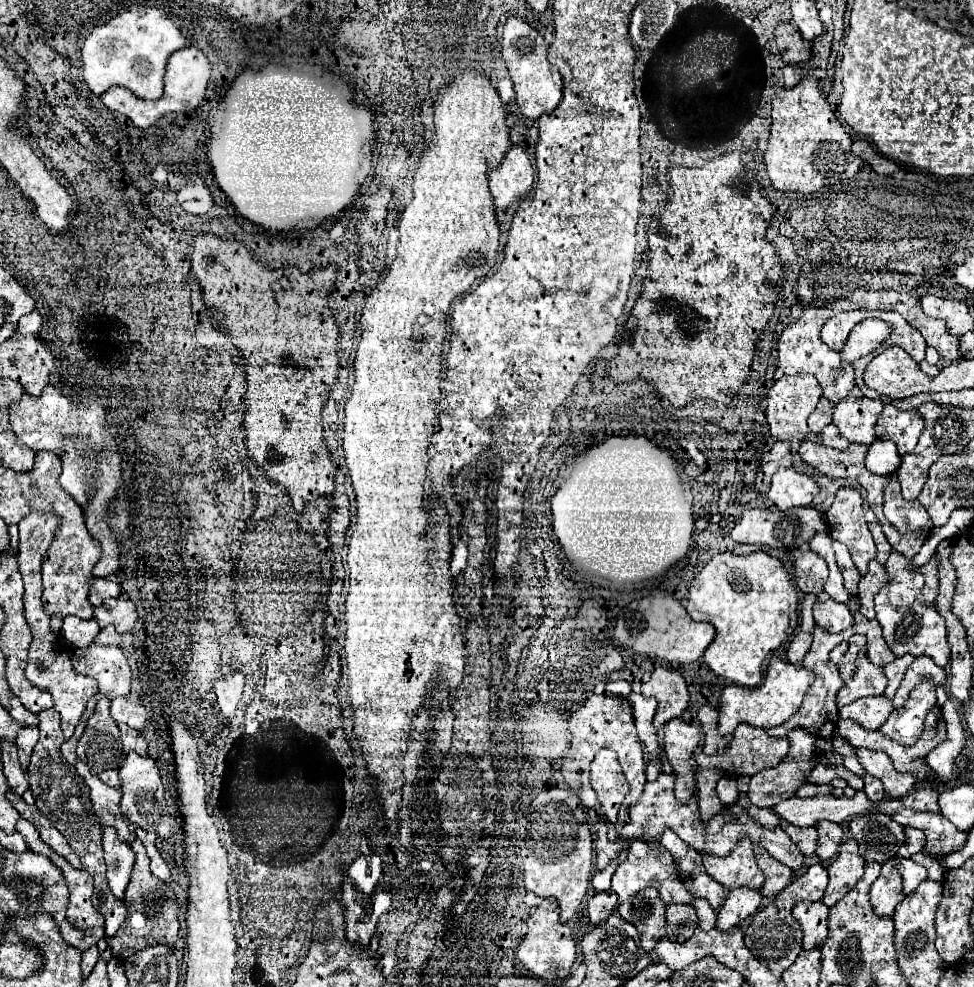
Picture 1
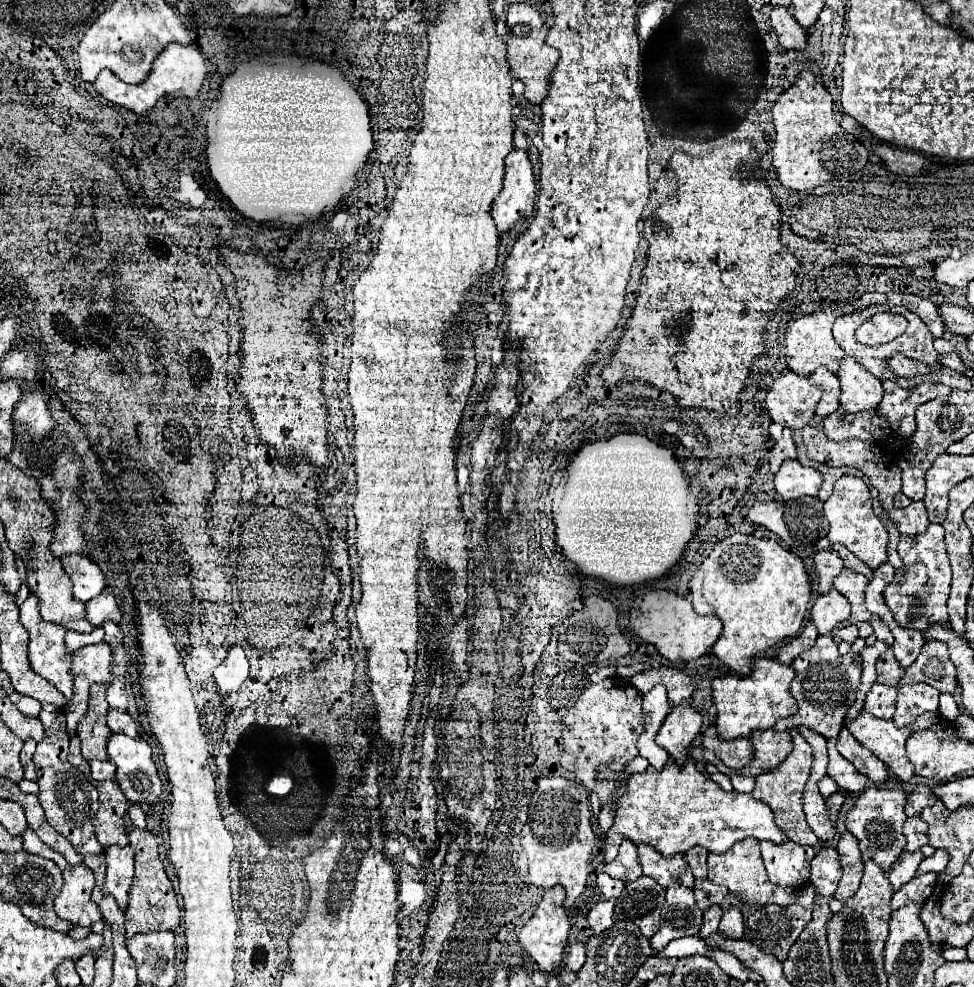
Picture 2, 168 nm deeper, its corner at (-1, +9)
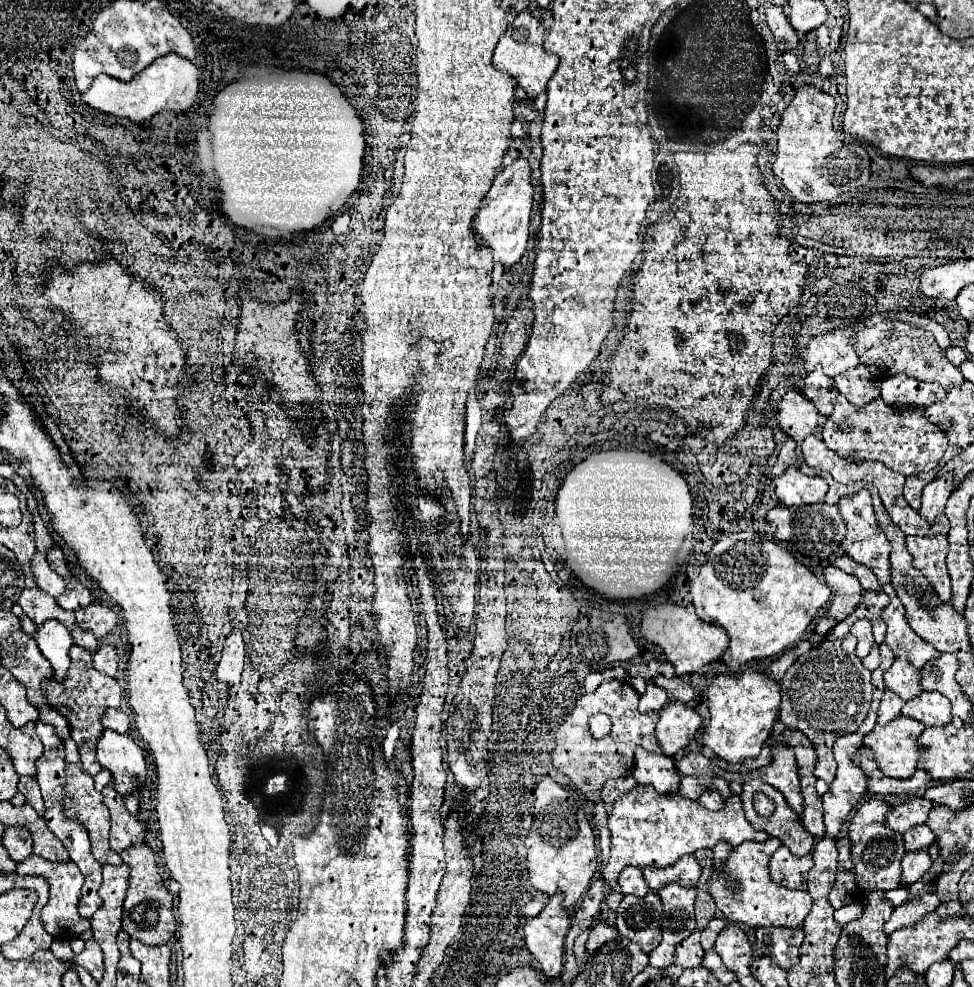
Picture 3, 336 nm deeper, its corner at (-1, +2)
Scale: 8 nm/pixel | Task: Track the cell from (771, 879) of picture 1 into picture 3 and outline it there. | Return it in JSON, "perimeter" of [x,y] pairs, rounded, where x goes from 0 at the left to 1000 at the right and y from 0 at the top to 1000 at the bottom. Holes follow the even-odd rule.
{"perimeter":[[[801,857],[791,869],[791,888],[797,896],[815,902],[828,902],[828,888],[836,871],[832,865],[815,867],[809,859]]]}

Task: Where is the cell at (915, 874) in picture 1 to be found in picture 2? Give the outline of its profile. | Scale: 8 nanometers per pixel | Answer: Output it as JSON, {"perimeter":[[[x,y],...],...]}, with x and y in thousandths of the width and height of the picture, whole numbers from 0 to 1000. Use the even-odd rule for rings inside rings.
{"perimeter":[[[961,884],[940,887],[936,893],[932,893],[928,899],[924,899],[916,907],[916,921],[922,921],[924,917],[930,917],[932,913],[949,913],[949,911],[953,911],[957,907],[961,891],[963,891]]]}

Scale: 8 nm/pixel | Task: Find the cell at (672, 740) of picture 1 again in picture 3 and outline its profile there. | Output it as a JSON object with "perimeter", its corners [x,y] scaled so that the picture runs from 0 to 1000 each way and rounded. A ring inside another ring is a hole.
{"perimeter":[[[700,711],[684,713],[678,719],[678,729],[674,734],[674,748],[680,756],[680,762],[686,766],[694,766],[708,754],[719,736],[721,725],[713,717]]]}

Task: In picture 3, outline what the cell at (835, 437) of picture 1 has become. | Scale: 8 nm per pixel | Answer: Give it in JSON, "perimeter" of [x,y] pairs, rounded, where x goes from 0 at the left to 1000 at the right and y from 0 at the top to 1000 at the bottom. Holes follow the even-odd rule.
{"perimeter":[[[862,399],[856,417],[846,428],[846,450],[871,468],[897,466],[910,470],[914,476],[926,482],[934,482],[940,478],[955,478],[957,474],[963,472],[965,464],[973,454],[973,442],[961,430],[949,424],[949,413],[918,415],[918,411],[910,409],[903,401],[889,409],[887,413],[877,413]],[[875,415],[879,415],[879,419],[883,417],[885,421],[873,421]],[[867,424],[869,438],[864,438],[864,442],[856,442],[856,432],[867,432]],[[850,442],[856,442],[856,446],[850,446]]]}

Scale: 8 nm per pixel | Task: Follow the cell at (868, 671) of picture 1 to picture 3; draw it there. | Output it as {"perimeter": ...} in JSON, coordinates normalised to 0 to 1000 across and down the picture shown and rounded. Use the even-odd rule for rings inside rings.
{"perimeter":[[[924,665],[918,669],[916,677],[908,683],[908,691],[912,699],[922,701],[928,709],[936,709],[947,701],[945,679],[938,677],[930,665]]]}

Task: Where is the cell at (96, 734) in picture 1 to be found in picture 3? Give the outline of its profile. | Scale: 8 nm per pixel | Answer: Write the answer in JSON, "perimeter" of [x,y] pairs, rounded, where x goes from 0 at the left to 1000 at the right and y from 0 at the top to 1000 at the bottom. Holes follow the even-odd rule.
{"perimeter":[[[74,655],[72,657],[72,677],[66,689],[60,689],[55,683],[53,687],[45,689],[45,703],[49,707],[49,713],[53,717],[60,717],[60,721],[64,725],[70,727],[72,732],[72,746],[80,756],[82,762],[82,770],[84,770],[84,780],[92,786],[99,786],[105,778],[99,770],[99,750],[103,748],[105,742],[105,734],[103,734],[103,725],[107,721],[107,717],[123,717],[123,695],[117,687],[113,687],[107,681],[101,681],[94,675],[94,663],[88,657],[82,655]]]}

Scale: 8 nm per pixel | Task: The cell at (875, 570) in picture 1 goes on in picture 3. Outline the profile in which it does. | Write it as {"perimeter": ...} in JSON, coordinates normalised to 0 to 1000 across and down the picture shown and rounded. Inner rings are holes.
{"perimeter":[[[908,592],[906,598],[914,604],[914,612],[908,616],[906,626],[912,632],[910,652],[914,655],[914,659],[918,661],[918,665],[932,665],[932,669],[940,677],[947,677],[953,669],[965,665],[965,661],[957,652],[953,652],[951,648],[947,648],[932,634],[932,630],[928,626],[928,614],[924,612],[924,608],[922,608],[916,592]]]}

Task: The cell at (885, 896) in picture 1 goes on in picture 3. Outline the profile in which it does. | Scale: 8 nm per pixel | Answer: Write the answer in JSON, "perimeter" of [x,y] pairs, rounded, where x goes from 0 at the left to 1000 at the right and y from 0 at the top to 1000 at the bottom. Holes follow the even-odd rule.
{"perimeter":[[[951,859],[940,863],[930,863],[926,871],[926,896],[928,898],[938,896],[949,888],[949,883],[953,883],[955,877],[957,877],[957,869]]]}

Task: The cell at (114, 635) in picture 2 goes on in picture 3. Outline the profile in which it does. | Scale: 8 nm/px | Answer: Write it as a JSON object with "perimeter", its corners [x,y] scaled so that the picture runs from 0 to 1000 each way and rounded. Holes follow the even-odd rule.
{"perimeter":[[[105,655],[103,659],[97,661],[97,677],[119,687],[121,683],[121,663],[117,659],[117,655]]]}

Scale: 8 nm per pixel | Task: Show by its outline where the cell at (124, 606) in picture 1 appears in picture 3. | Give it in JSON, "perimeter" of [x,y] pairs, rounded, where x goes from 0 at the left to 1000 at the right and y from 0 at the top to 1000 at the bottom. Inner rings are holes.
{"perimeter":[[[94,610],[92,614],[88,614],[84,618],[78,618],[76,624],[78,624],[78,632],[84,638],[94,640],[101,648],[119,634],[119,622],[113,616],[103,614],[99,610]]]}

